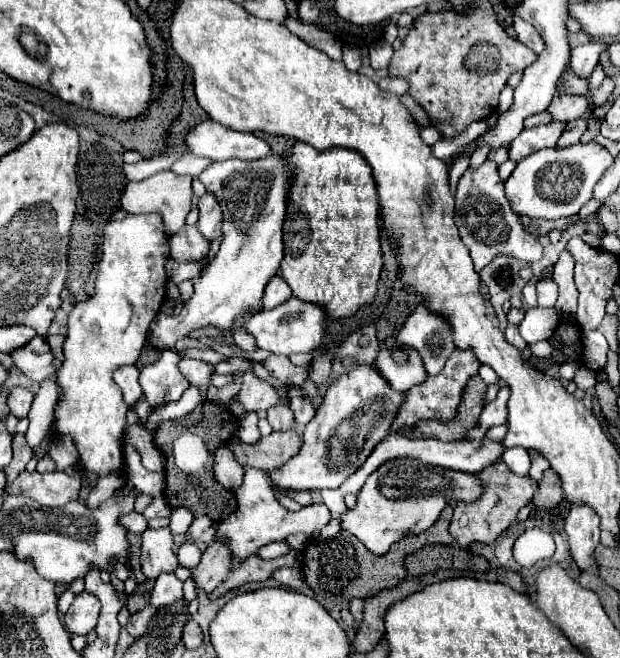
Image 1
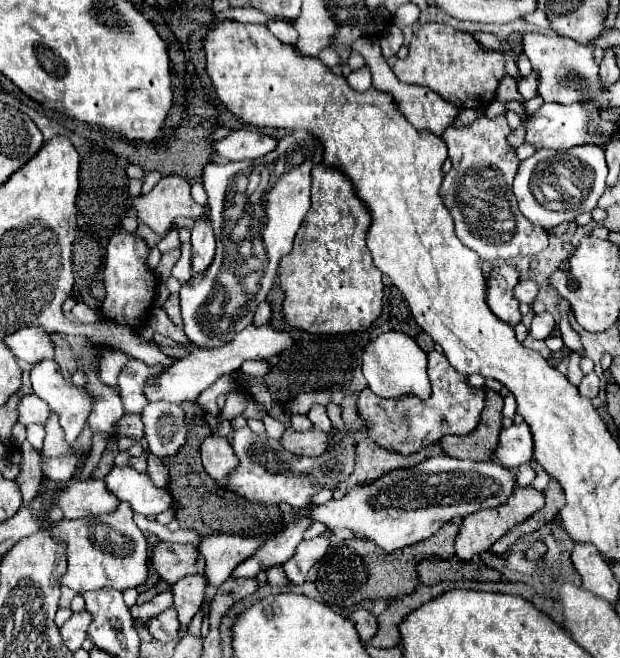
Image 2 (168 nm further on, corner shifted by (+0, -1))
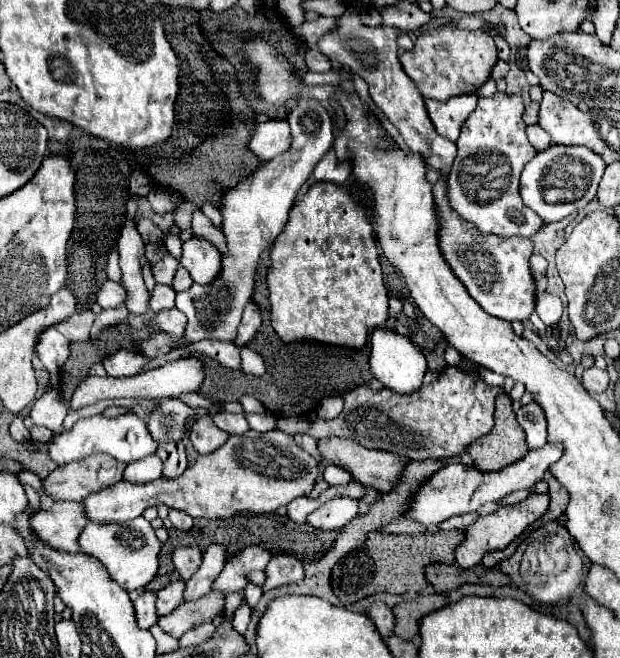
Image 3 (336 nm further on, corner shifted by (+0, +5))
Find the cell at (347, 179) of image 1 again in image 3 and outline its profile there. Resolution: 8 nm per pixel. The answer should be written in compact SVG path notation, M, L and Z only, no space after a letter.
M332 182L326 184L314 184L304 198L290 210L290 218L288 224L284 226L284 230L280 232L280 236L274 240L274 248L270 250L270 260L272 260L272 268L268 272L268 290L270 290L270 306L272 306L272 314L270 314L270 322L272 328L276 330L276 334L284 340L284 342L294 342L294 340L316 340L316 342L324 342L324 344L334 344L334 346L342 346L348 350L362 350L368 334L378 328L384 326L388 320L388 292L384 288L384 278L382 278L382 266L380 266L380 256L376 250L376 242L372 236L372 224L368 222L366 214L362 212L362 208L352 200L352 196L344 190L338 188Z

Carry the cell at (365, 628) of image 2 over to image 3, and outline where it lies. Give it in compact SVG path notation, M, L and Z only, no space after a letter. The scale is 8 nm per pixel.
M376 602L370 610L368 610L368 616L372 618L372 622L376 624L378 632L382 634L382 638L386 636L392 636L392 630L394 630L394 612L388 604L384 602Z

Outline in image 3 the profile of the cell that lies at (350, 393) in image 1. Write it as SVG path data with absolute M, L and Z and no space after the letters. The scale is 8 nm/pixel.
M248 430L242 436L230 436L212 454L200 454L198 460L184 470L178 478L160 476L152 482L130 484L126 480L112 488L100 490L84 500L88 518L96 524L126 522L142 516L146 508L164 504L186 512L192 518L228 520L236 514L268 514L280 506L290 504L294 498L304 496L316 484L322 466L306 454L298 454L298 446L292 436L282 430L254 432Z

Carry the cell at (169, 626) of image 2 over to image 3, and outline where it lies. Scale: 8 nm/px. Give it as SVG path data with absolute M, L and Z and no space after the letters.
M208 592L208 596L194 600L192 604L180 604L172 614L158 620L158 626L170 636L180 638L184 632L196 628L198 624L212 622L216 616L224 612L226 594L224 592Z

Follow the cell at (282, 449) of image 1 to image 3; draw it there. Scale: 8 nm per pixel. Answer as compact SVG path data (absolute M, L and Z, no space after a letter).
M318 440L318 448L320 448L320 454L324 458L324 464L326 462L340 464L342 468L352 472L356 482L360 482L364 486L370 486L380 494L386 494L396 486L396 482L402 478L404 468L408 464L406 460L402 460L402 458L390 454L390 452L368 450L368 448L364 448L364 446L356 444L356 442L350 442L350 440Z

